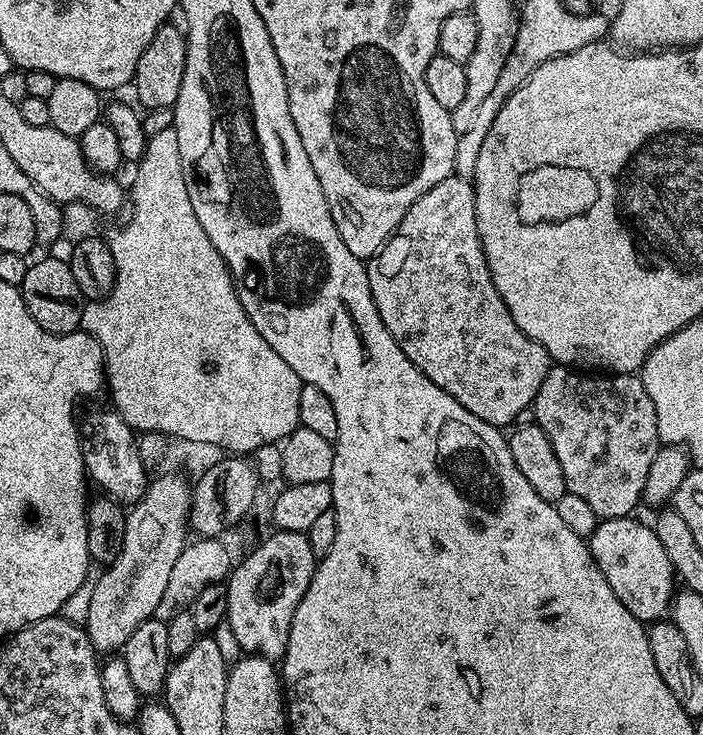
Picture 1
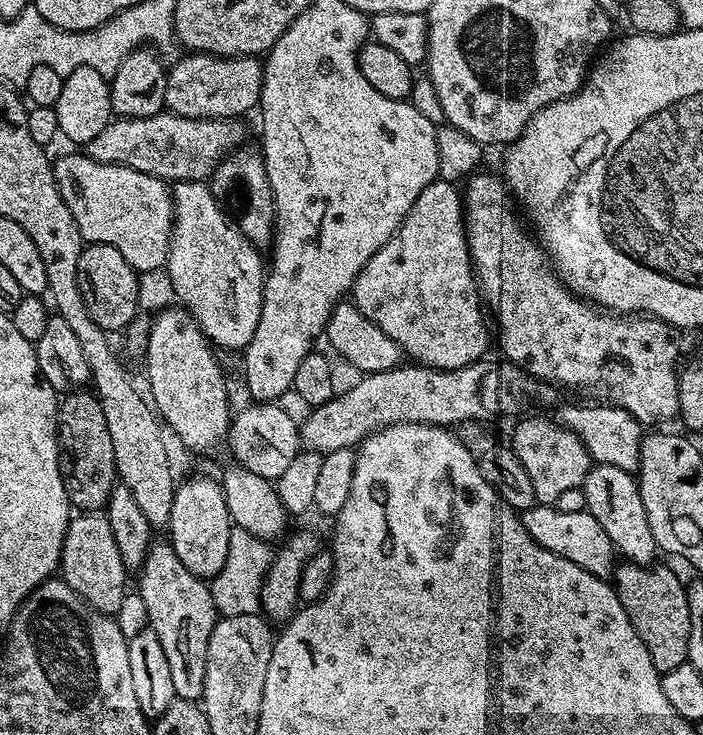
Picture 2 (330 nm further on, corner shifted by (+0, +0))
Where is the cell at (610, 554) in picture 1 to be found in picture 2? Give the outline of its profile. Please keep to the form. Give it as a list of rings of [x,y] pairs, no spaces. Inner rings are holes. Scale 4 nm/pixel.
[[[536,503],[533,508],[523,512],[522,519],[530,536],[543,548],[582,566],[582,570],[595,576],[608,578],[615,573],[618,567],[617,550],[606,530],[602,530],[598,518],[594,518],[588,511],[565,514],[553,505]]]

